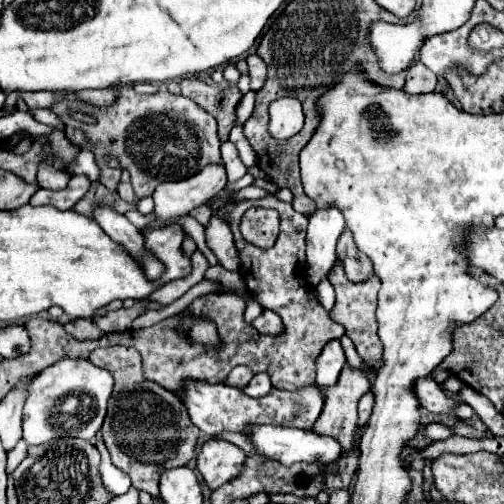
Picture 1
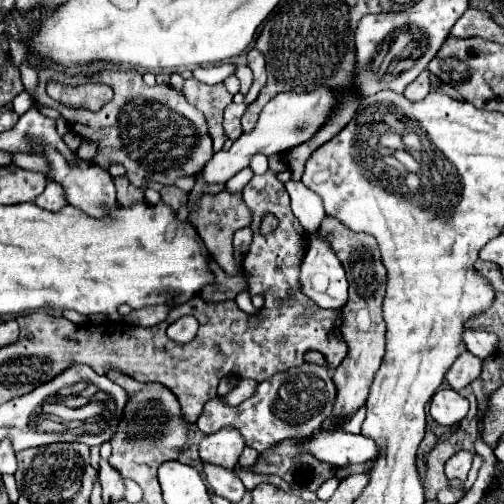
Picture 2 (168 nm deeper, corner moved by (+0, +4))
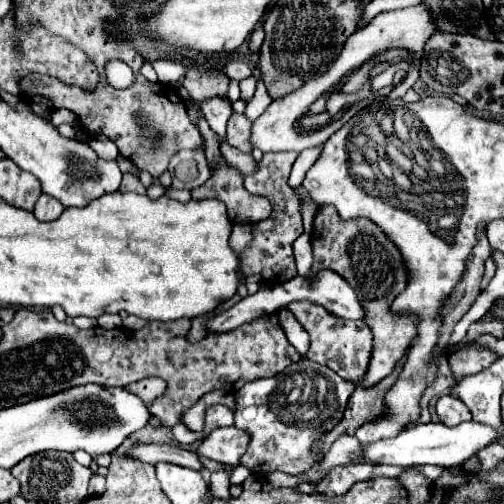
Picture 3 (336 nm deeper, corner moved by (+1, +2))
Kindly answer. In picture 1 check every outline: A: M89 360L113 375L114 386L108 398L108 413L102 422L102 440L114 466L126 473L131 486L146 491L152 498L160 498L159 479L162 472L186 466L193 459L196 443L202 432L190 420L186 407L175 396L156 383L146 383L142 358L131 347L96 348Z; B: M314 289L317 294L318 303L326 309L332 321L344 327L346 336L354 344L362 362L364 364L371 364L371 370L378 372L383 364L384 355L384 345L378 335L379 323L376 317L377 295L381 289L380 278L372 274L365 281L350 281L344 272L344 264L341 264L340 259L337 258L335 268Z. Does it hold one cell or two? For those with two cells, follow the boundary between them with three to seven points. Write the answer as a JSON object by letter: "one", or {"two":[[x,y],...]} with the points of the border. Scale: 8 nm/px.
{"A":"one","B":{"two":[[327,277],[335,292],[334,304],[329,313]]}}

